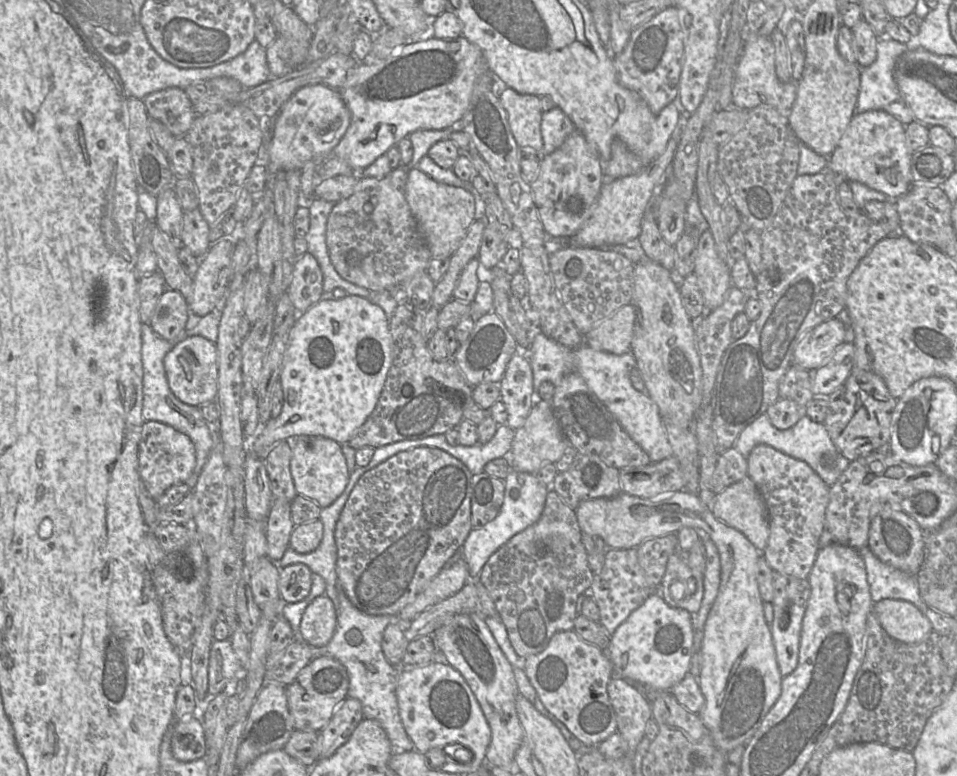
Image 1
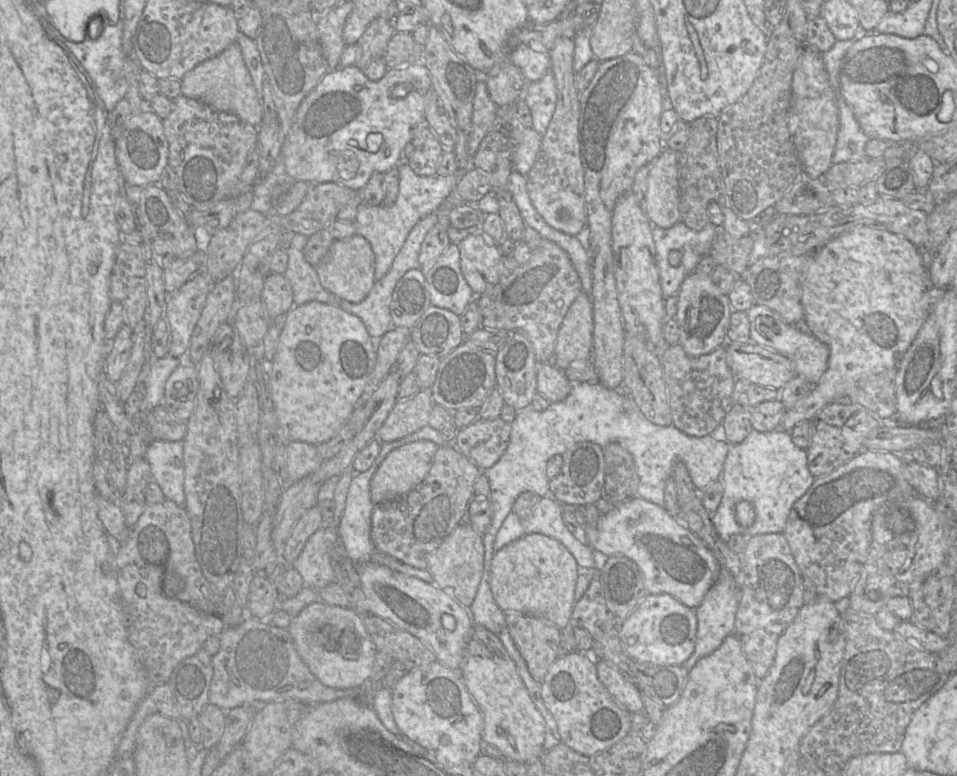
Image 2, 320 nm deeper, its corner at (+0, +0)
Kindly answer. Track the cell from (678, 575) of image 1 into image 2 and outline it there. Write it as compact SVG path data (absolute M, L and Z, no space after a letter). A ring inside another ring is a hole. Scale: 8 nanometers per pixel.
M634 496L615 505L605 514L600 514L596 531L597 540L592 546L594 552L600 552L605 557L622 555L633 560L643 575L648 594L667 593L694 610L719 575L721 568L719 561L699 537L671 516L663 506L658 506L640 497Z

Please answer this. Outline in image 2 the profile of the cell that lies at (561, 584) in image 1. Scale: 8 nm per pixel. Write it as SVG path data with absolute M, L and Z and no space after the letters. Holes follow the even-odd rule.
M505 611L505 626L511 638L527 664L531 677L541 684L553 662L558 658L557 648L560 642L561 630L552 622L537 616L519 612Z

